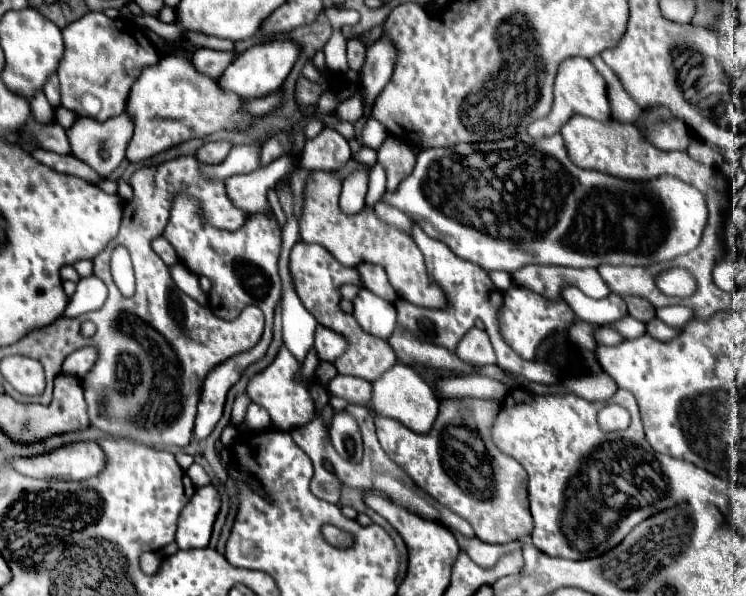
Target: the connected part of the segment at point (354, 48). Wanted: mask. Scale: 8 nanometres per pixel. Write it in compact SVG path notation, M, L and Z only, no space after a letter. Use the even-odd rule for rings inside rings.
M349 39L347 41L347 62L352 71L360 72L365 62L366 48L358 39Z

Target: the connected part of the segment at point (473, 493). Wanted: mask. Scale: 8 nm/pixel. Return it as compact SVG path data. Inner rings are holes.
M477 398L443 400L439 406L437 422L433 430L425 436L411 432L409 428L405 428L403 424L391 418L375 420L379 444L387 452L387 456L393 462L397 462L415 480L415 484L421 490L431 494L437 502L441 502L455 514L463 516L473 526L475 536L487 544L507 544L507 542L513 542L517 536L529 534L533 530L533 518L529 512L529 500L525 492L527 474L517 460L499 452L495 444L491 442L491 426L495 416L499 414L499 408L501 408L501 402L497 400L477 400Z

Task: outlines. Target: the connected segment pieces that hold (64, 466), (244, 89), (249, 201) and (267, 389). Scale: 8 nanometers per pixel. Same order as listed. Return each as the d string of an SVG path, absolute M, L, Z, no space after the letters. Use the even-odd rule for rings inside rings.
M77 442L63 446L51 454L35 458L15 458L11 468L41 480L87 480L101 474L107 456L95 442Z
M271 40L265 44L257 44L239 54L233 64L223 72L221 86L225 90L233 90L243 98L263 98L269 92L277 92L285 78L289 76L293 64L297 62L301 46L293 40Z
M281 156L251 174L235 174L235 178L229 178L227 186L231 202L249 214L257 212L273 216L273 208L267 202L267 190L271 190L291 170L293 162L293 156Z
M283 346L275 358L275 362L265 368L261 374L257 374L255 378L251 378L249 386L247 386L247 394L249 398L263 406L271 420L281 428L281 430L293 430L297 424L307 424L313 418L313 400L309 396L309 384L299 384L293 380L293 376L301 370L299 362L291 356L291 352L287 352L287 348Z

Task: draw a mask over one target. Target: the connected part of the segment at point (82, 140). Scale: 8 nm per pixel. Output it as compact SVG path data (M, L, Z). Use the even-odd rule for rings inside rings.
M121 114L105 122L97 122L93 118L77 118L75 124L67 130L73 156L95 168L95 172L101 178L107 178L121 164L131 136L133 136L133 118L129 114Z

